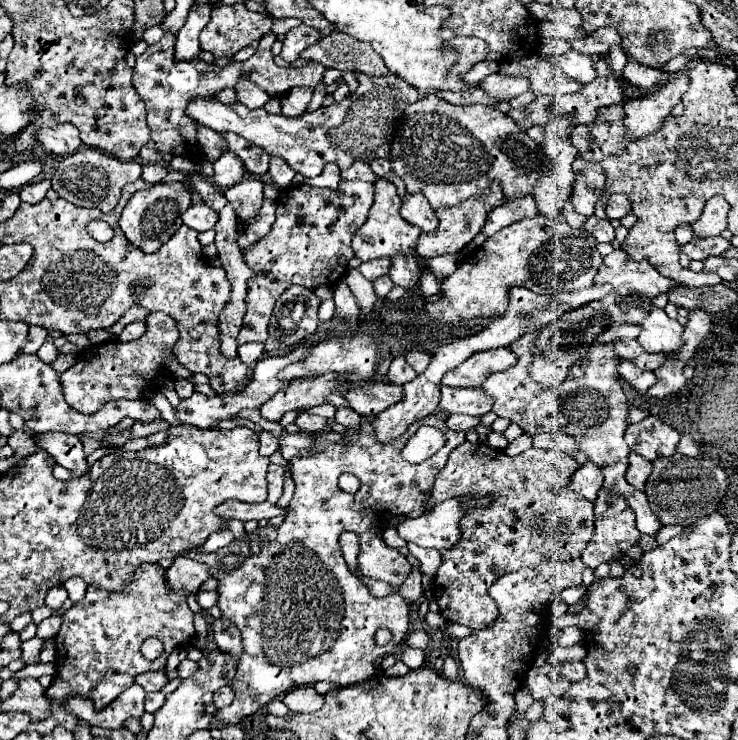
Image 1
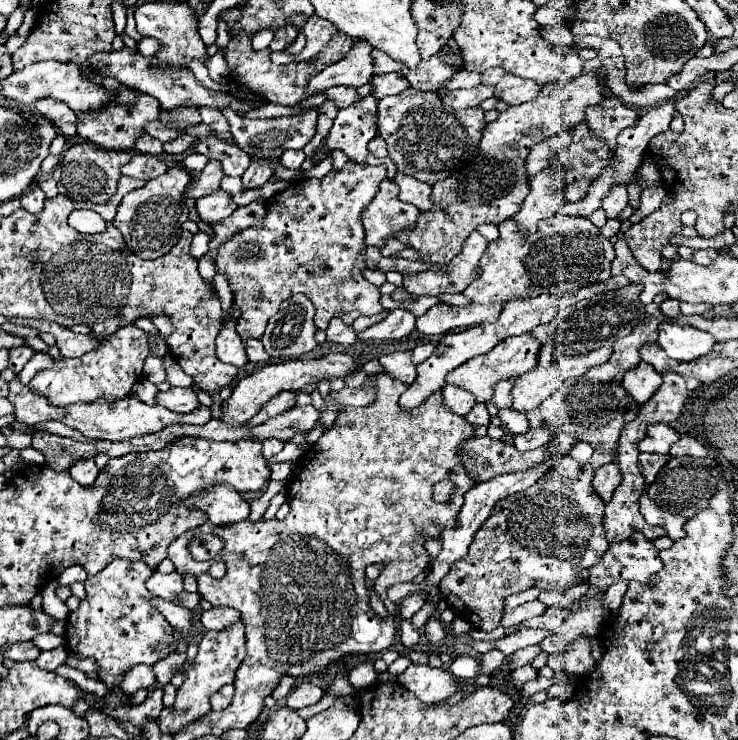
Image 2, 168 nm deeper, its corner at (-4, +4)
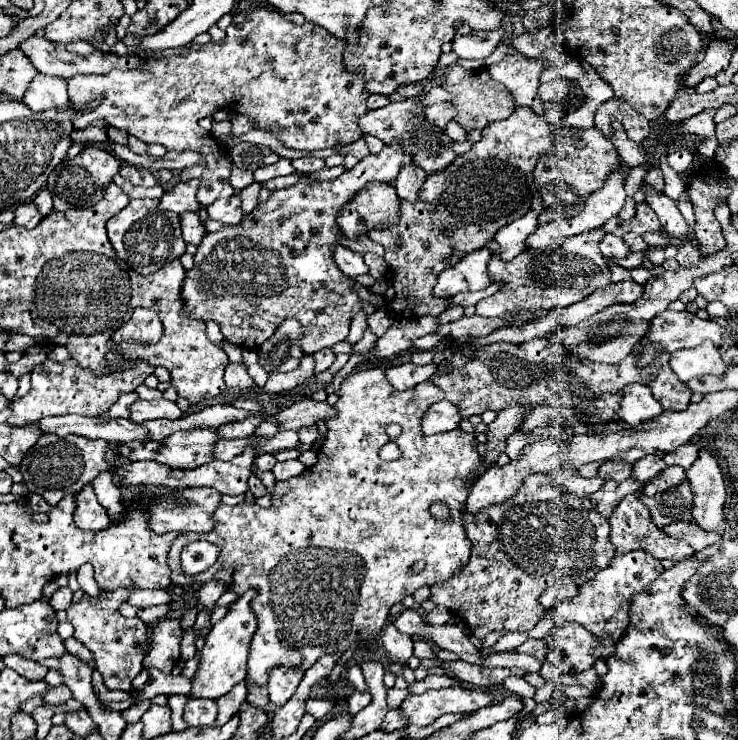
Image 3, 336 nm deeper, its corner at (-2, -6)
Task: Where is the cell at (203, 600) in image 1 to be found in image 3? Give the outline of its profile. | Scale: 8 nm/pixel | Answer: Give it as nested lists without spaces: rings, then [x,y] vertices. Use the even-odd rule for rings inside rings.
[[[166,604],[166,606],[148,606],[148,608],[144,608],[138,614],[138,618],[142,618],[146,624],[154,624],[154,622],[158,622],[162,618],[168,618],[170,612],[172,612],[172,604]]]

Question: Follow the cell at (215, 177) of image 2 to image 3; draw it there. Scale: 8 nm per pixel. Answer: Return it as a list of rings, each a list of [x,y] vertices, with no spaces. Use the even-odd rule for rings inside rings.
[[[198,178],[176,184],[170,192],[166,192],[162,196],[160,210],[170,210],[170,212],[176,212],[176,214],[200,210],[200,204],[198,204],[198,198],[196,198],[198,186],[200,186]]]

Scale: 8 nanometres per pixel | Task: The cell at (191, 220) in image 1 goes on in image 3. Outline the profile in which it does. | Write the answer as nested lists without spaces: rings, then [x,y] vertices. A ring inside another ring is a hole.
[[[234,194],[230,198],[218,198],[218,202],[210,204],[206,208],[210,220],[218,220],[226,226],[236,226],[242,220],[242,208],[240,208],[240,198]]]

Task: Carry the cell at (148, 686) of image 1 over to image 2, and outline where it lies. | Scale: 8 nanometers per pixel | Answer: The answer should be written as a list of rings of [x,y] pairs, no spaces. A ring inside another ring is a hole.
[[[136,666],[126,672],[124,680],[116,686],[116,690],[128,690],[128,694],[140,690],[140,688],[152,688],[156,684],[156,676],[152,672],[152,666]]]

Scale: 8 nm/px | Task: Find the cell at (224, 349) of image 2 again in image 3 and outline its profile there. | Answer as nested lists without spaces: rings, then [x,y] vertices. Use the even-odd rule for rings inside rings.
[[[230,362],[224,370],[224,382],[228,388],[252,388],[254,380],[250,378],[250,374],[246,372],[246,368],[238,362]]]

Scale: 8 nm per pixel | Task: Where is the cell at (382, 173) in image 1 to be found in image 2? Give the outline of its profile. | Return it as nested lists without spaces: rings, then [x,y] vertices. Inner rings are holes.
[[[376,136],[376,138],[372,138],[372,140],[370,140],[370,144],[368,144],[368,150],[370,150],[372,154],[376,154],[378,158],[384,158],[384,156],[388,156],[386,142],[384,142],[380,136]]]

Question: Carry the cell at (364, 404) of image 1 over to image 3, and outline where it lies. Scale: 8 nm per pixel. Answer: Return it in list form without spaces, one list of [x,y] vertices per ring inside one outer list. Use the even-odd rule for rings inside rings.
[[[304,398],[300,402],[294,402],[288,408],[280,410],[280,430],[298,430],[300,426],[314,426],[320,420],[330,420],[334,418],[336,410],[330,406],[326,400],[316,402],[312,398]]]

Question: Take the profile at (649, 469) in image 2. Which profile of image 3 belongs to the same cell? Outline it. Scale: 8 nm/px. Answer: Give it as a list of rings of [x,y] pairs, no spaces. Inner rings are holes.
[[[668,466],[666,470],[662,470],[662,474],[658,474],[658,478],[654,478],[654,482],[648,482],[642,492],[646,496],[654,496],[656,492],[662,492],[670,486],[684,482],[684,478],[686,478],[686,472],[680,466]]]

